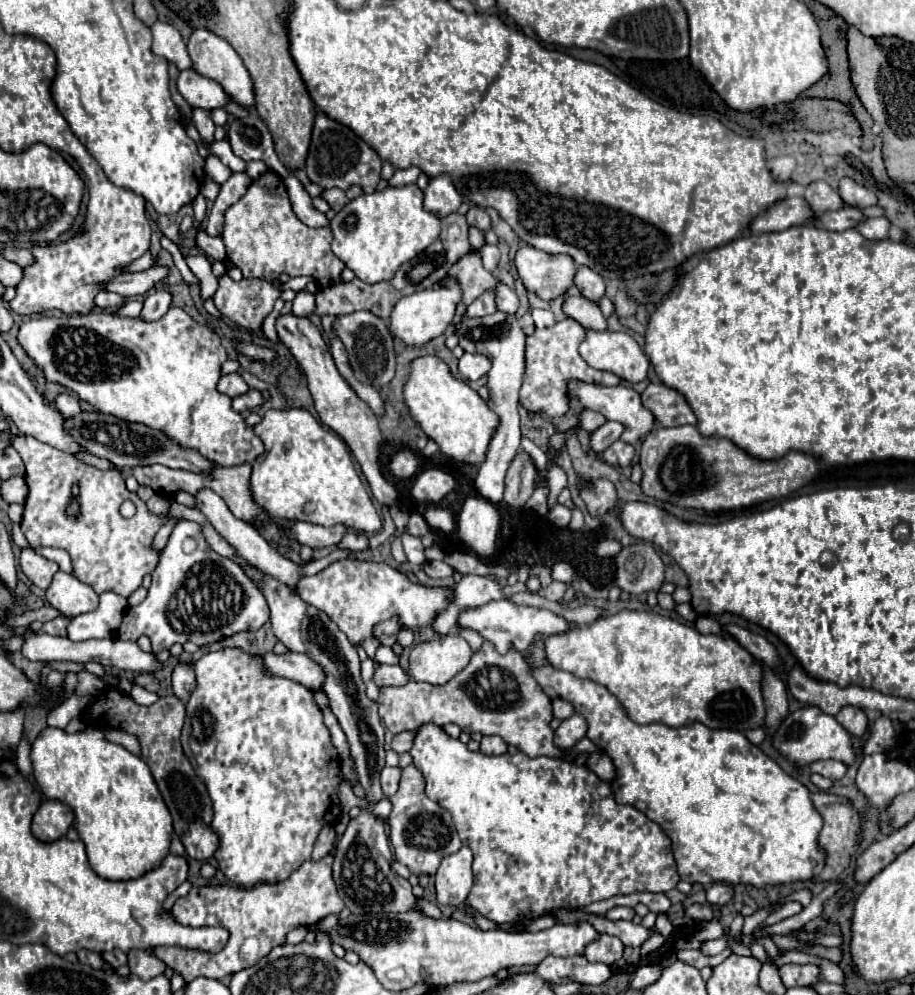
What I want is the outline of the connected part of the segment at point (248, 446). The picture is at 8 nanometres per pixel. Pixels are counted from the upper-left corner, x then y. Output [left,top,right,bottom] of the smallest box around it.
[17,307,263,467]

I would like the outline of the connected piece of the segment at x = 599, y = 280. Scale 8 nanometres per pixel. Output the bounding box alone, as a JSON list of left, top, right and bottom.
[575,267,605,303]

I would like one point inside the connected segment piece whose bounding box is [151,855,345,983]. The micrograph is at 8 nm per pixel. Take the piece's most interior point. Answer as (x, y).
(257, 919)

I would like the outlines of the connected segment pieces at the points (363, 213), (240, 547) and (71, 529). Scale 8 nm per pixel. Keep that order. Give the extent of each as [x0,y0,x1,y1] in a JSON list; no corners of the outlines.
[[331,185,439,285],[195,487,349,585],[13,435,167,597]]

